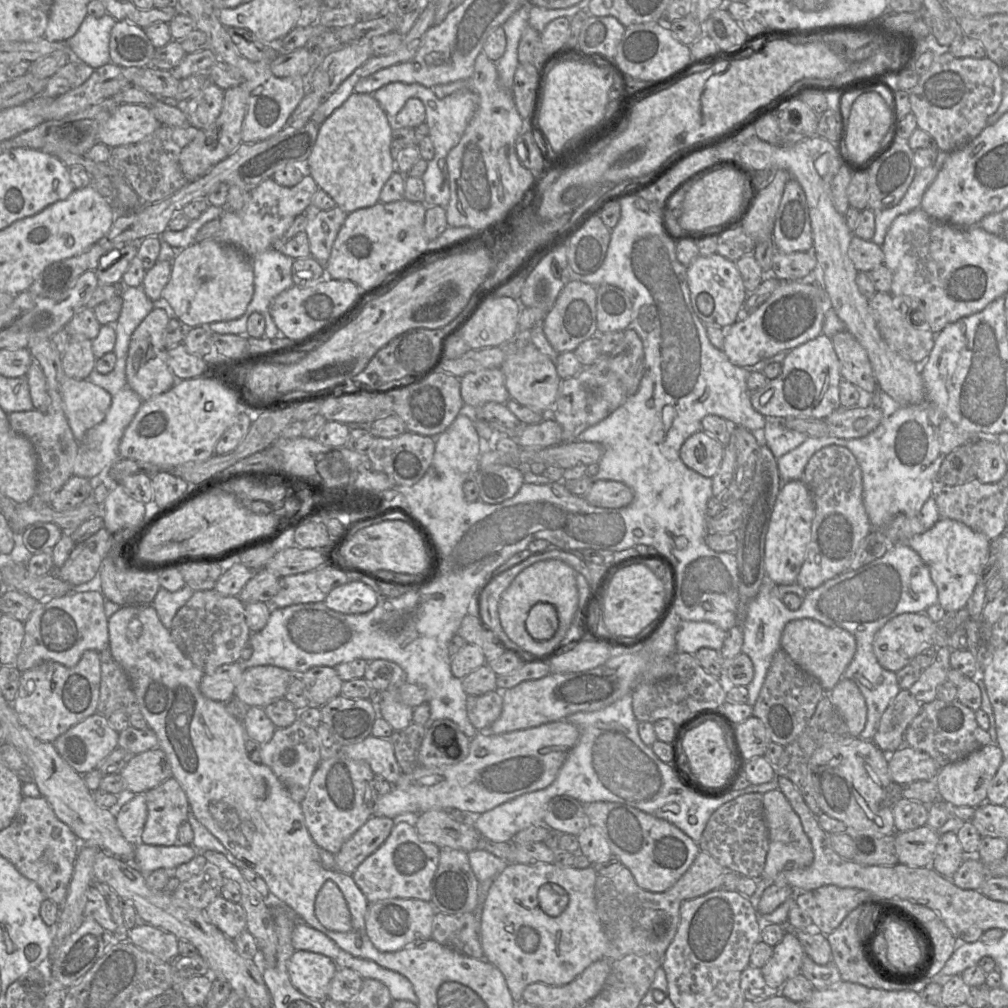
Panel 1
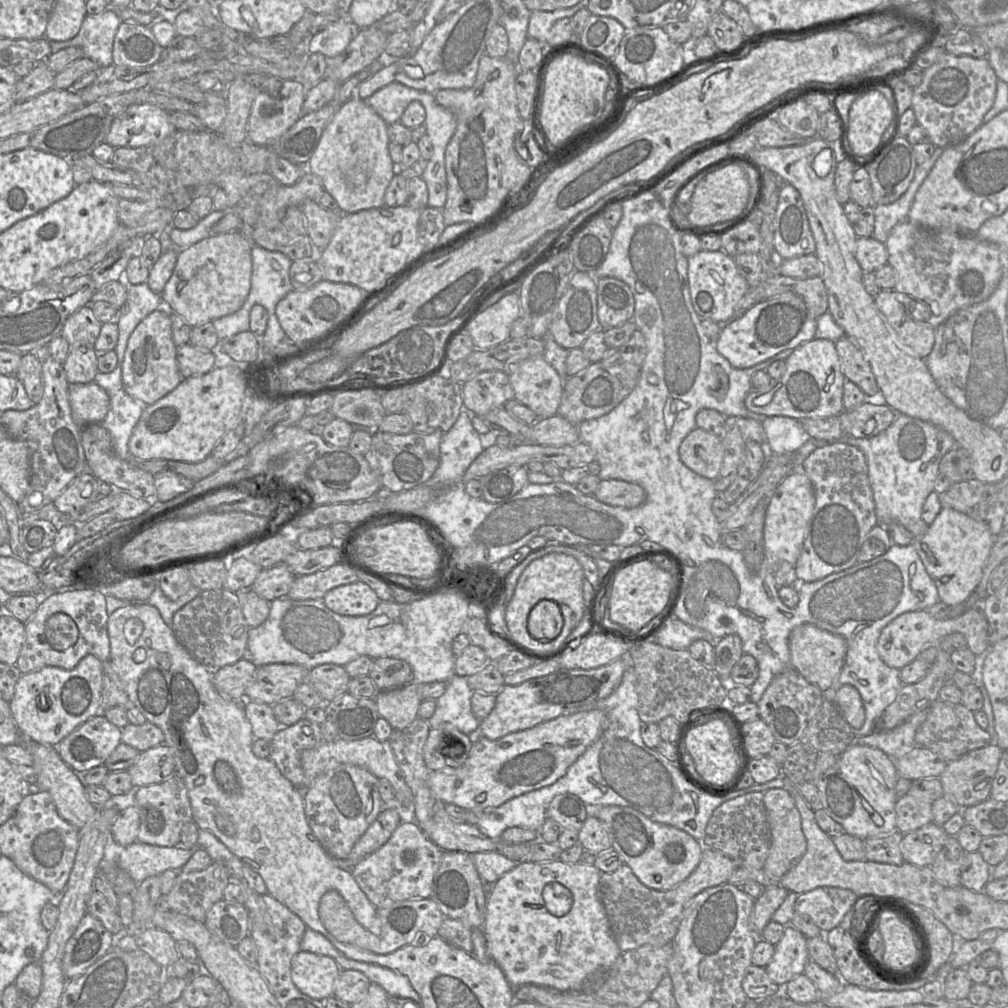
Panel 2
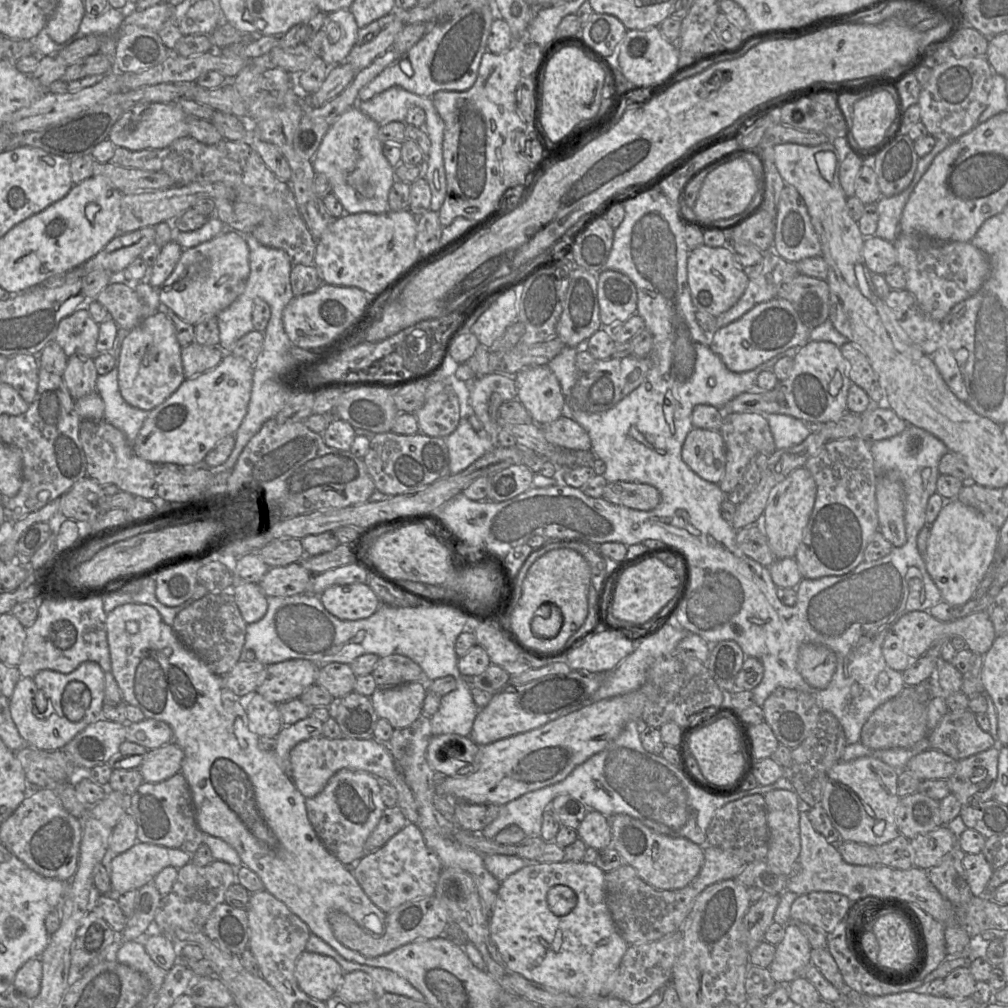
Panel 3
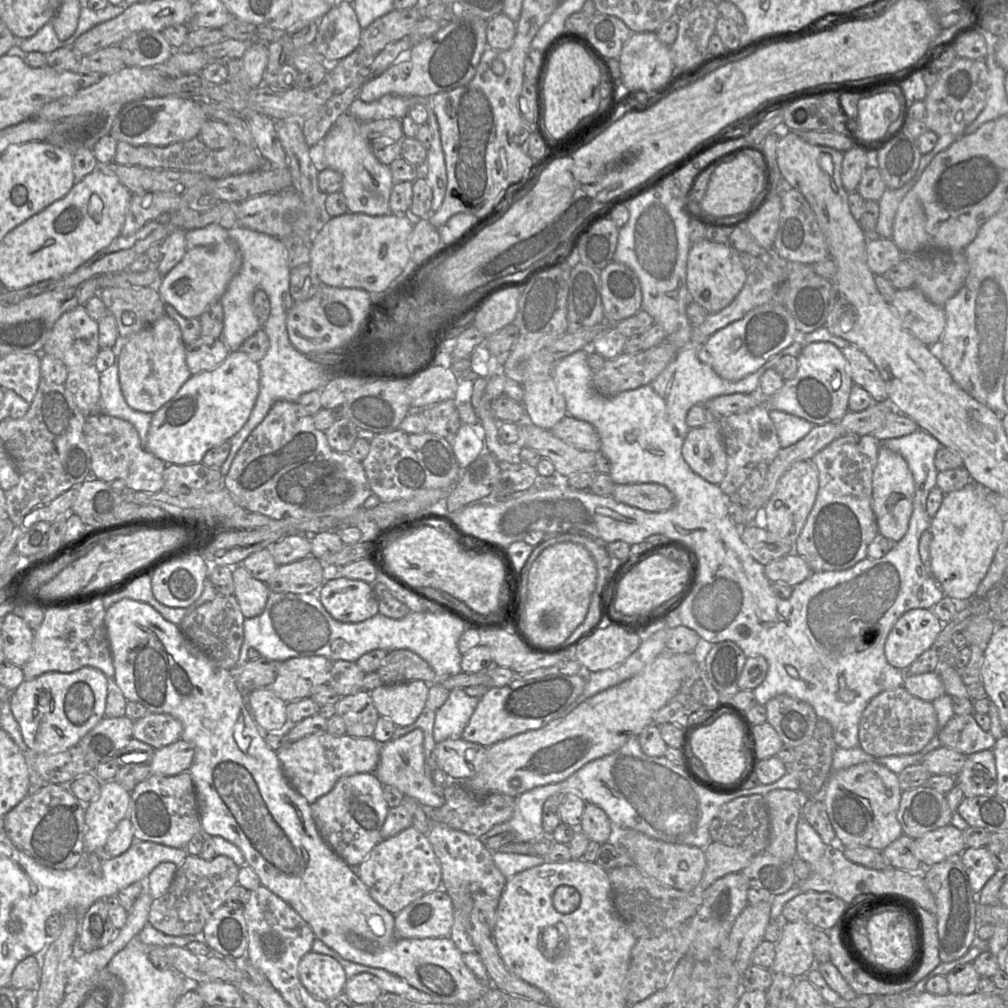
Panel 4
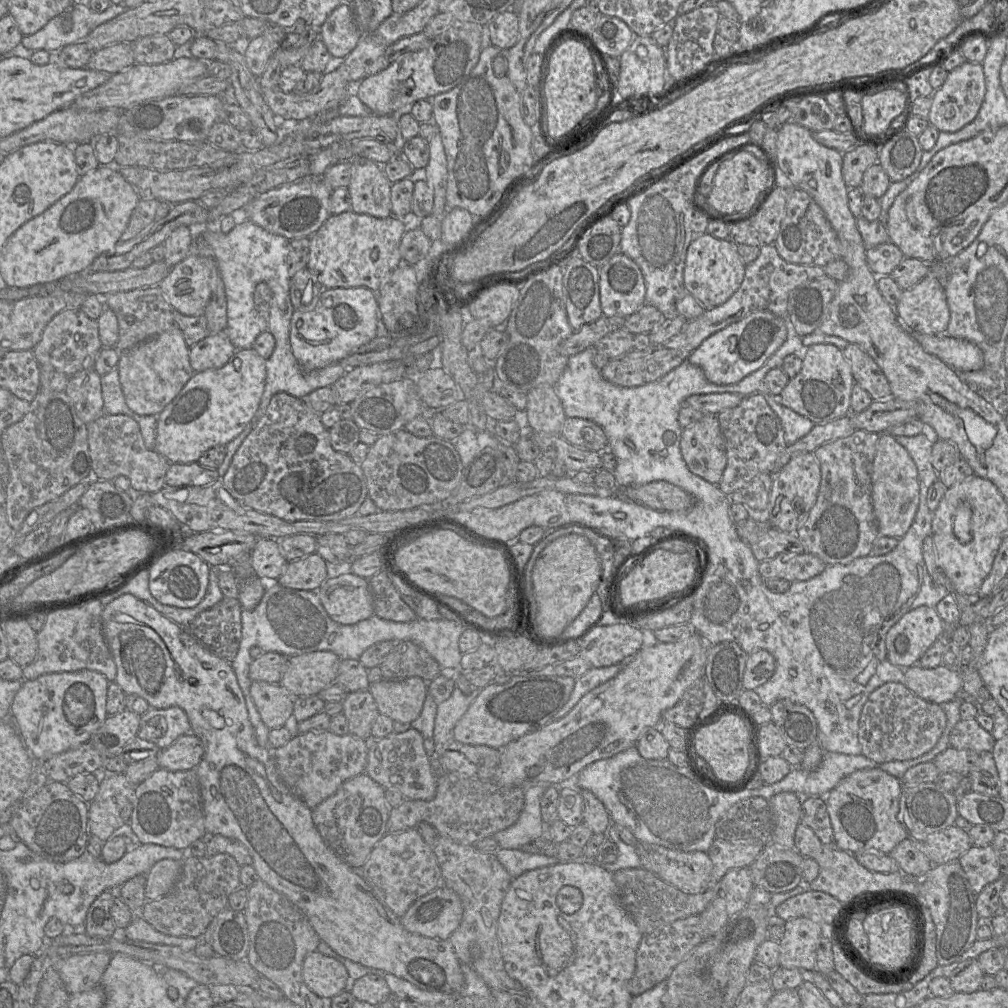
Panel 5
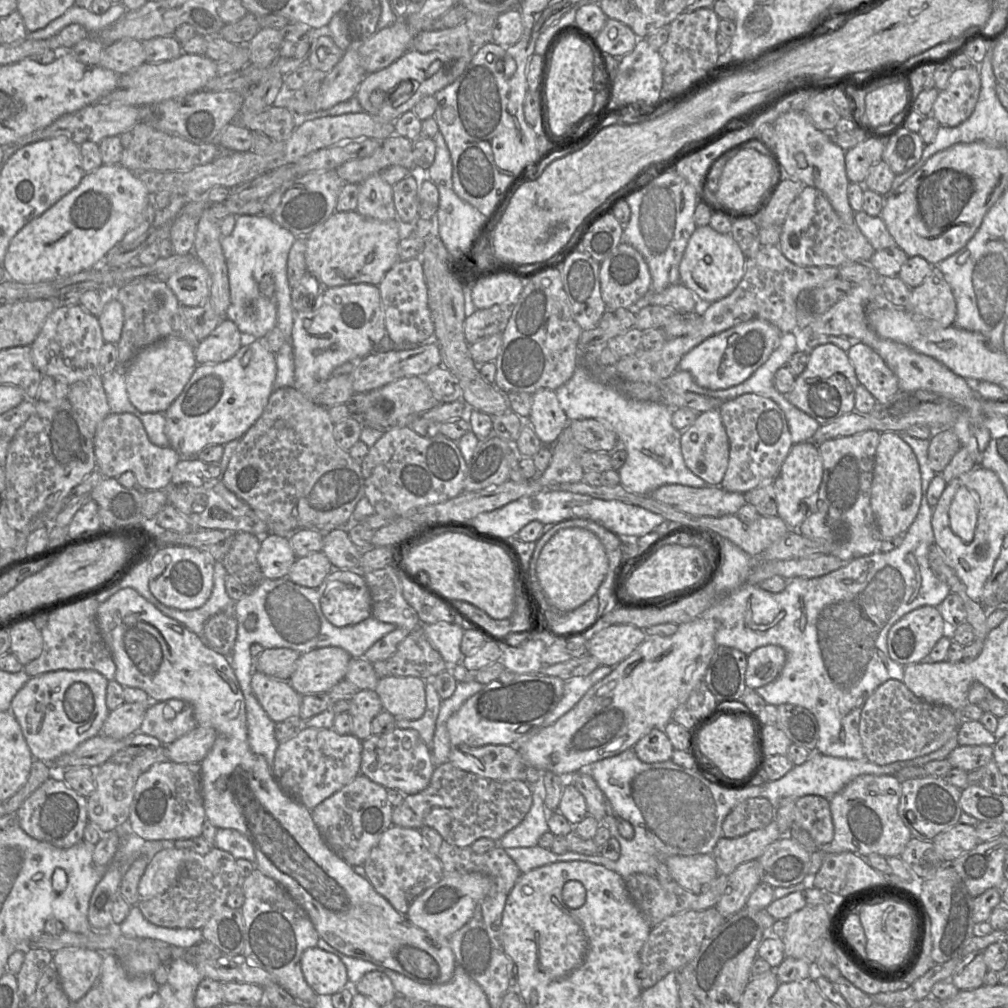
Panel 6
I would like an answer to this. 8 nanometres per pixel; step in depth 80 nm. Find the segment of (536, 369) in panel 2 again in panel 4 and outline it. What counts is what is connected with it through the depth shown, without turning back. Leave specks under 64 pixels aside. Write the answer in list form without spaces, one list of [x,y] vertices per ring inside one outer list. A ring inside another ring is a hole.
[[[550,375],[523,386],[523,406],[530,421],[537,427],[551,430],[566,415],[566,402],[557,391]]]

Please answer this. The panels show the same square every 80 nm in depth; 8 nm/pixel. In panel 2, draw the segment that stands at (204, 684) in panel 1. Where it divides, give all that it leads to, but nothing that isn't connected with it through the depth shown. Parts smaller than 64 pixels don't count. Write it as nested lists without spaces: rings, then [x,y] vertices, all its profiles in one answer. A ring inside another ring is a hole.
[[[240,659],[234,664],[224,666],[214,675],[214,686],[224,698],[242,701],[257,668],[252,662]]]

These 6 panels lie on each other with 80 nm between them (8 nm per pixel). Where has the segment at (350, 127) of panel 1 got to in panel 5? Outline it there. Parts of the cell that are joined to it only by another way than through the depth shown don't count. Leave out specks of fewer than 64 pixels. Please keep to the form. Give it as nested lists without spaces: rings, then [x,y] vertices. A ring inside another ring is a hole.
[[[353,159],[351,162],[351,178],[347,187],[351,197],[351,210],[358,214],[368,214],[377,218],[392,215],[391,183],[387,179],[382,165],[368,159]]]

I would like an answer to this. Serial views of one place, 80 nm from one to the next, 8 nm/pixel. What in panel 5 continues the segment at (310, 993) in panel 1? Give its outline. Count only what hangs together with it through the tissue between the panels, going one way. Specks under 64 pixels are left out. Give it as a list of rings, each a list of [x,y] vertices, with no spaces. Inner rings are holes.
[[[317,950],[303,960],[302,976],[308,988],[322,1000],[331,1000],[349,987],[345,966],[337,959]]]

